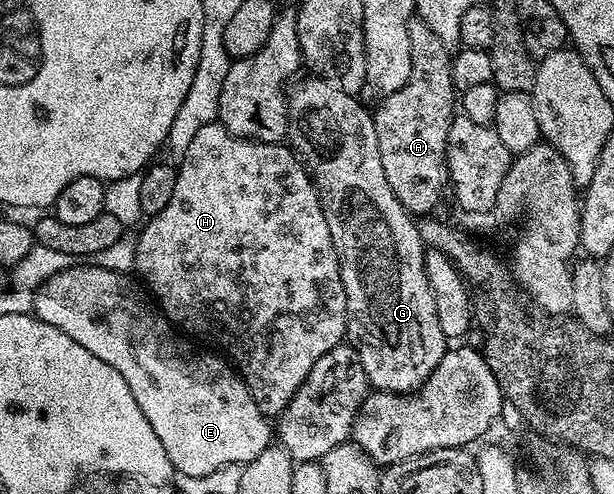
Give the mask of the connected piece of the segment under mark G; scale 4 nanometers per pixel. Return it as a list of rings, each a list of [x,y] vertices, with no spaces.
[[[320,79],[312,80],[305,81],[302,85],[294,84],[288,94],[289,127],[287,141],[293,152],[301,158],[305,168],[309,170],[313,183],[317,186],[317,194],[321,197],[323,215],[327,219],[327,231],[331,231],[331,243],[335,247],[335,255],[339,263],[339,275],[343,279],[343,291],[347,295],[349,319],[345,323],[345,331],[348,340],[352,342],[353,350],[356,351],[363,363],[363,371],[369,376],[369,384],[374,390],[402,395],[411,393],[425,384],[425,381],[435,371],[435,367],[441,362],[447,351],[447,338],[443,335],[443,327],[439,327],[439,315],[435,311],[435,295],[431,291],[431,283],[427,283],[427,275],[425,274],[426,248],[419,239],[418,231],[416,231],[416,220],[401,206],[395,191],[391,191],[391,187],[387,183],[387,175],[383,175],[383,163],[379,159],[379,139],[375,135],[372,112],[368,108],[365,110],[364,107],[366,108],[366,106],[354,94],[339,91],[335,87],[331,87],[331,83]]]

